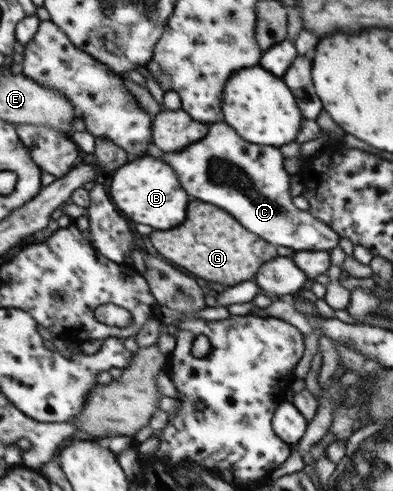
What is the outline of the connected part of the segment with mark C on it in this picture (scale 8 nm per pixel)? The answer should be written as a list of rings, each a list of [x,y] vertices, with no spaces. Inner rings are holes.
[[[215,123],[211,125],[209,133],[203,139],[195,141],[189,145],[189,149],[181,149],[175,153],[165,153],[159,151],[159,157],[165,157],[165,161],[177,171],[179,181],[183,189],[193,195],[195,199],[201,199],[205,203],[213,203],[227,213],[231,213],[245,229],[251,233],[259,235],[261,239],[289,247],[295,252],[299,251],[331,251],[334,247],[339,246],[339,234],[327,225],[323,220],[316,218],[309,211],[299,210],[292,201],[291,197],[291,174],[285,170],[285,156],[277,147],[272,145],[257,145],[243,141],[235,129],[231,129],[227,123]]]

